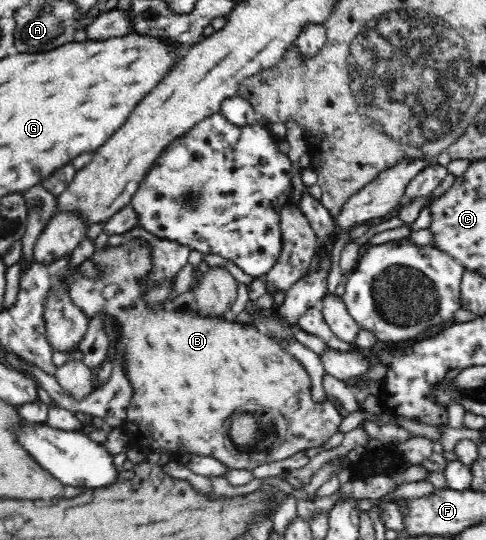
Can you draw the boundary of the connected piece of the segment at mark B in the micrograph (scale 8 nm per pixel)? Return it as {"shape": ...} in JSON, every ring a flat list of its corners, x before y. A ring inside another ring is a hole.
{"shape":[[139,238,131,239,121,246,108,246,95,252,94,263,101,267,103,276,97,280,84,277,78,269,71,275,70,297,86,314,94,317,103,311,107,317,112,317,120,327,120,351,127,362,127,377,134,388,134,397,121,431,134,445,148,446,153,449,163,449,167,453,190,453,197,457,212,457,217,459,227,469,244,469,254,471,258,461,246,461,244,457,232,457,228,451,231,447,230,415,242,409,246,403,268,405,282,413,286,419,288,437,282,439,278,453,272,457,288,457,302,449,320,447,328,442,340,427,342,415,326,395,322,401,314,401,311,389,312,382,306,368,280,343,272,340,265,332,261,332,252,324,236,322,230,316,211,318,200,316,192,311,190,306,176,307,173,311,164,310,162,304,158,311,146,308,142,295,146,292,142,277,150,271,150,245],[108,285,117,285,110,298,104,298,102,291]]}

